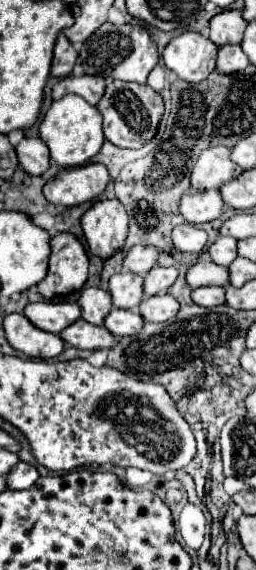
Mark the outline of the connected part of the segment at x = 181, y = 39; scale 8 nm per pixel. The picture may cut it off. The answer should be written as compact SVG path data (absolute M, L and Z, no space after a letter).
M184 32L166 44L162 58L178 78L198 84L216 68L216 52L218 46L210 38L198 32Z

